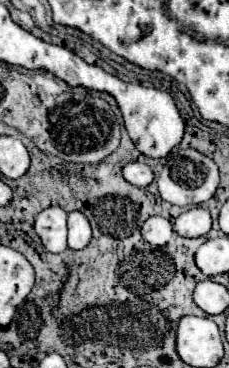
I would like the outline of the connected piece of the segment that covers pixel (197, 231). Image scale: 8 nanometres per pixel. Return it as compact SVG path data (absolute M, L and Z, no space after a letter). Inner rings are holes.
M192 207L176 219L174 233L180 237L202 237L210 231L210 227L212 227L210 211L204 207Z

